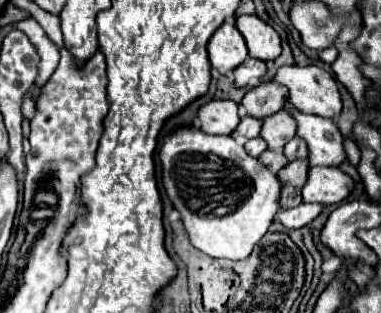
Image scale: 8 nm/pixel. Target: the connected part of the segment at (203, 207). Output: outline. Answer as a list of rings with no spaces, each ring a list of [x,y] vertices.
[[[209,100],[197,112],[201,130],[181,126],[167,134],[159,148],[161,182],[181,214],[181,222],[191,244],[211,258],[243,260],[267,232],[275,212],[279,210],[279,180],[257,158],[251,158],[231,134],[239,124],[237,104],[233,100]]]

